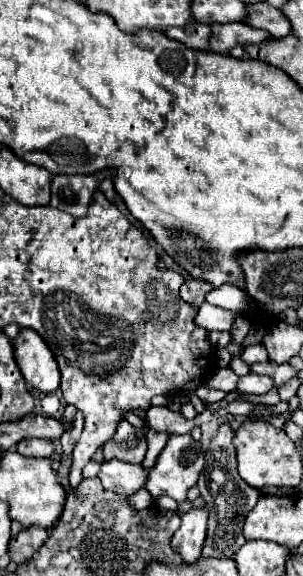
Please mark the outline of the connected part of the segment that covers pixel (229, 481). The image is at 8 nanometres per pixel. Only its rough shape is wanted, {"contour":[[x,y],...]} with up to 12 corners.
{"contour":[[222,423],[198,489],[210,513],[202,557],[232,557],[260,491],[236,471]]}

